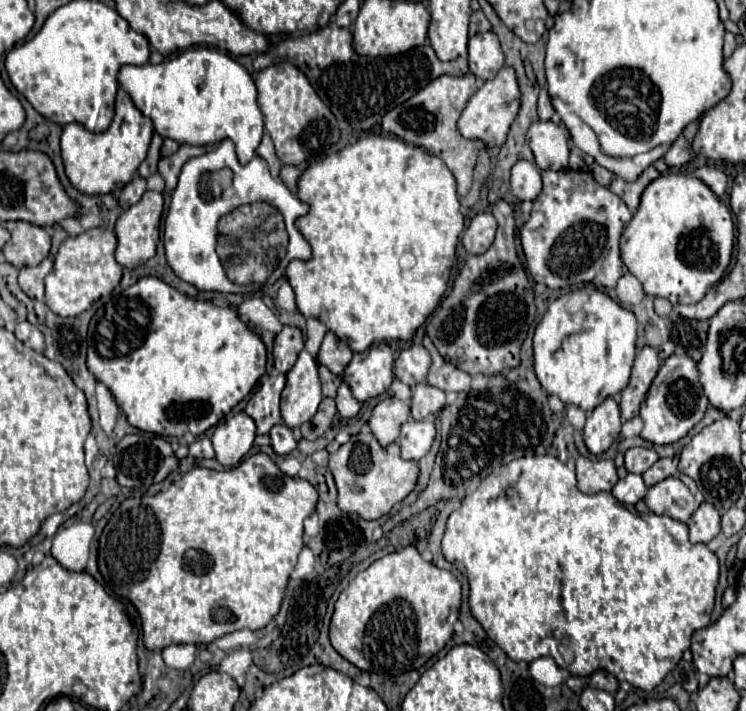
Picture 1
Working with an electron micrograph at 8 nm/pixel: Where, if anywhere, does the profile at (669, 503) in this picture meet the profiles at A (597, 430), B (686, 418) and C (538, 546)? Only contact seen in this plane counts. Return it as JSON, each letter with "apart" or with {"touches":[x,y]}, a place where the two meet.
{"A":"apart","B":"apart","C":{"touches":[667,516]}}

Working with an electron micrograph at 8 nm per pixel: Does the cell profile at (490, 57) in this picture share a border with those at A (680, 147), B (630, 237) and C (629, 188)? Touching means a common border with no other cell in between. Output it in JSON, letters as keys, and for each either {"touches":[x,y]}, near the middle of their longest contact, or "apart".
{"A":"apart","B":"apart","C":"apart"}

